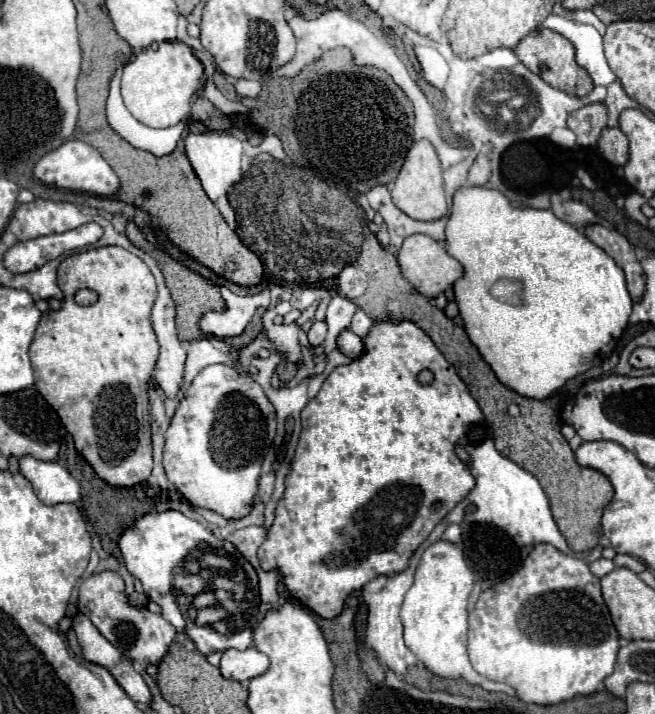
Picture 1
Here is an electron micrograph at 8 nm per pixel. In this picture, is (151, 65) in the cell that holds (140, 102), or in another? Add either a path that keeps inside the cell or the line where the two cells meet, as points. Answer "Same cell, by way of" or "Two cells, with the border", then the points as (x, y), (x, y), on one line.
Same cell, by way of (137, 83)

